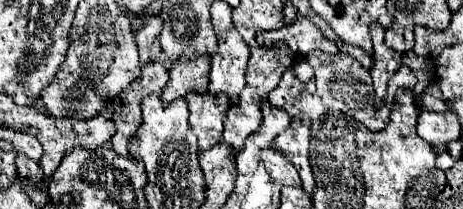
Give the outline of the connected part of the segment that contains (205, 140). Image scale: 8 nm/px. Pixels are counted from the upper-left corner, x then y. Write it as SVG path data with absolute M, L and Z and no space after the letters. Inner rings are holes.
M187 94L187 104L189 104L189 112L191 112L191 116L189 116L191 128L199 138L199 152L209 150L223 136L223 120L229 110L227 98L223 98L223 94L219 94L219 98L211 98L209 94Z

